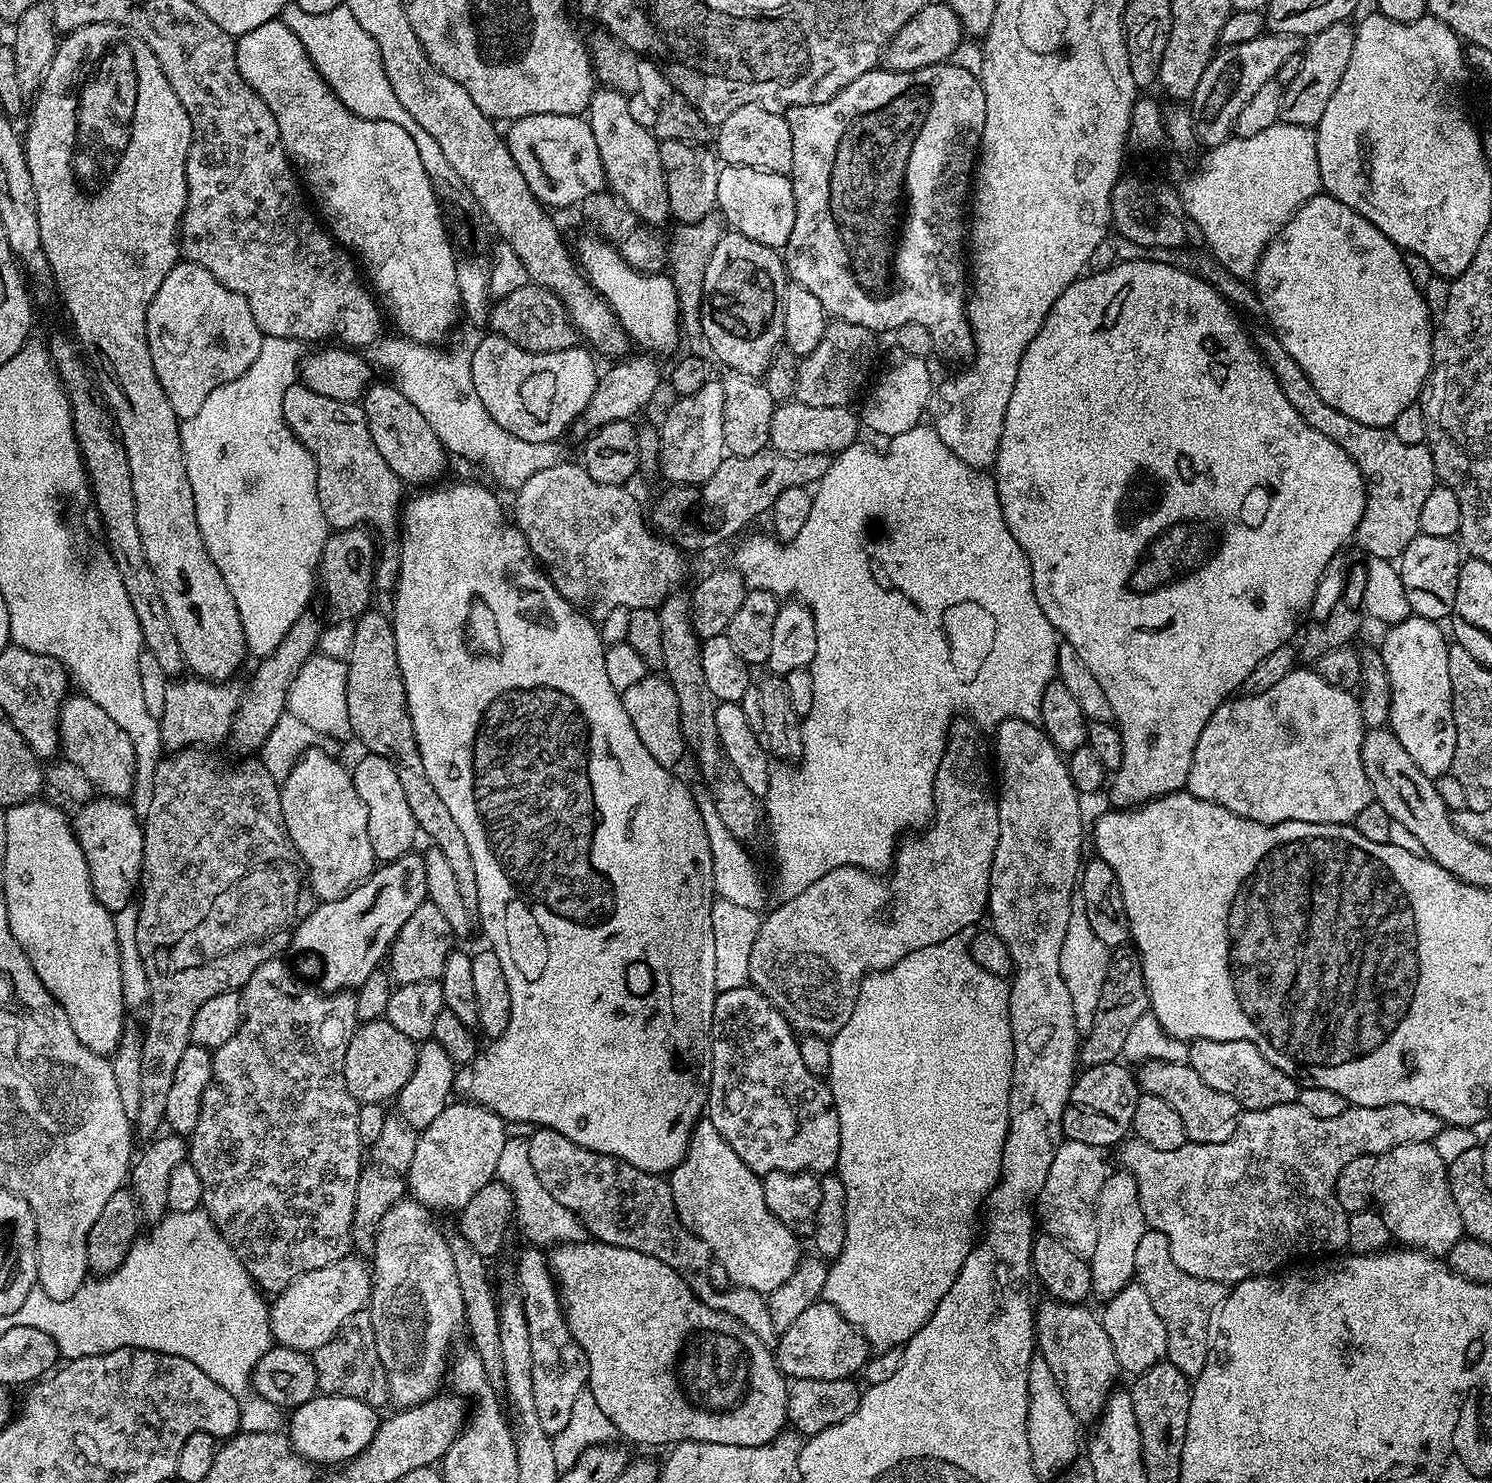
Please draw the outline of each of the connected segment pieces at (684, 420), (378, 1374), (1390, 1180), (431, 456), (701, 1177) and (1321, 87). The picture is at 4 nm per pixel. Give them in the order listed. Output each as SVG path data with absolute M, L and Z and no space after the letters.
M713 378L706 382L706 386L700 387L695 394L682 396L673 401L668 408L668 413L664 416L664 421L658 424L660 433L658 468L659 471L664 471L665 478L673 485L694 484L699 486L706 482L706 478L710 478L710 474L714 474L714 470L718 470L718 466L722 466L726 455L722 438L722 402L724 401L722 386L719 379Z
M371 1311L355 1312L338 1334L334 1334L326 1346L311 1353L311 1357L318 1374L318 1389L323 1395L358 1398L358 1402L366 1402L377 1410L383 1409L384 1403L389 1403L388 1375L382 1366L382 1358L378 1358Z
M1431 1144L1394 1146L1394 1150L1376 1157L1372 1198L1375 1211L1379 1212L1382 1222L1386 1222L1386 1230L1390 1230L1393 1241L1401 1245L1444 1258L1452 1251L1454 1242L1458 1242L1465 1235L1462 1214L1458 1214L1458 1206L1454 1206L1454 1198L1450 1194L1448 1165L1442 1162L1442 1158L1438 1158L1438 1150L1434 1150Z
M369 384L362 397L362 407L366 414L366 426L370 426L370 438L374 438L374 446L378 446L378 454L386 458L386 466L394 470L399 480L408 486L432 486L441 479L439 476L450 461L449 453L438 434L434 434L430 422L422 418L420 411L396 389L395 384Z
M701 1118L694 1126L688 1154L667 1177L678 1218L711 1250L737 1288L765 1294L778 1290L802 1259L801 1241L766 1206L764 1182L718 1134L714 1122Z
M1351 23L1326 26L1318 35L1307 41L1302 53L1304 61L1302 70L1284 89L1280 119L1286 124L1306 124L1315 126L1322 118L1334 90L1338 90L1338 82L1342 82L1342 74L1346 74L1346 62L1350 62L1350 54L1354 50L1356 29Z

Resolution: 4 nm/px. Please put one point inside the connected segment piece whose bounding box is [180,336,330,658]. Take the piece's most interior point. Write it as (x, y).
(255, 488)

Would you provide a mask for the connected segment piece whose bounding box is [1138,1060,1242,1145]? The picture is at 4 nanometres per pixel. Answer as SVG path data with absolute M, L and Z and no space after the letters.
M1148 1060L1139 1065L1138 1083L1141 1093L1162 1098L1162 1102L1174 1106L1174 1110L1177 1110L1182 1118L1183 1128L1191 1143L1216 1145L1218 1142L1228 1141L1233 1136L1230 1132L1230 1128L1233 1128L1232 1122L1228 1120L1234 1116L1234 1112L1242 1112L1240 1103L1228 1094L1206 1085L1198 1072L1187 1063Z

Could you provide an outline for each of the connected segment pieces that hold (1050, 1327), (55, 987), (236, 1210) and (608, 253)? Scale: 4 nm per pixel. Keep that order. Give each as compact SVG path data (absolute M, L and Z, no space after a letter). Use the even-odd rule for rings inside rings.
M1051 1298L1045 1301L1034 1312L1038 1355L1050 1366L1054 1378L1058 1378L1058 1390L1066 1398L1070 1414L1081 1425L1091 1425L1104 1412L1109 1396L1117 1387L1116 1375L1122 1372L1114 1346L1110 1346L1110 1334L1106 1334L1103 1319L1097 1313L1095 1316L1088 1306L1064 1304Z
M44 798L28 800L6 811L6 866L2 870L6 894L6 910L10 918L10 934L22 946L34 974L46 986L46 990L66 1010L74 1034L82 1046L90 1046L99 1056L116 1051L125 1031L122 966L120 946L115 933L115 915L108 911L92 889L86 854L78 846L78 838L72 832L69 813L47 804Z
M284 958L267 960L250 974L244 983L242 999L244 1002L244 1021L240 1029L225 1042L221 1048L212 1052L212 1081L202 1098L202 1110L198 1114L198 1126L194 1126L190 1137L190 1163L202 1178L202 1205L212 1224L220 1232L220 1237L228 1241L236 1256L244 1264L253 1280L265 1293L277 1294L290 1286L302 1274L330 1266L353 1251L352 1223L354 1222L354 1194L358 1194L358 1178L362 1171L360 1151L362 1145L358 1138L358 1110L360 1105L346 1086L346 1050L350 1038L357 1030L356 998L351 991L325 992L319 987L311 988L302 977L284 961Z
M595 239L581 242L578 263L589 284L607 300L620 325L628 331L629 341L633 345L641 344L648 354L674 351L680 344L682 321L671 275L634 270L609 241Z

